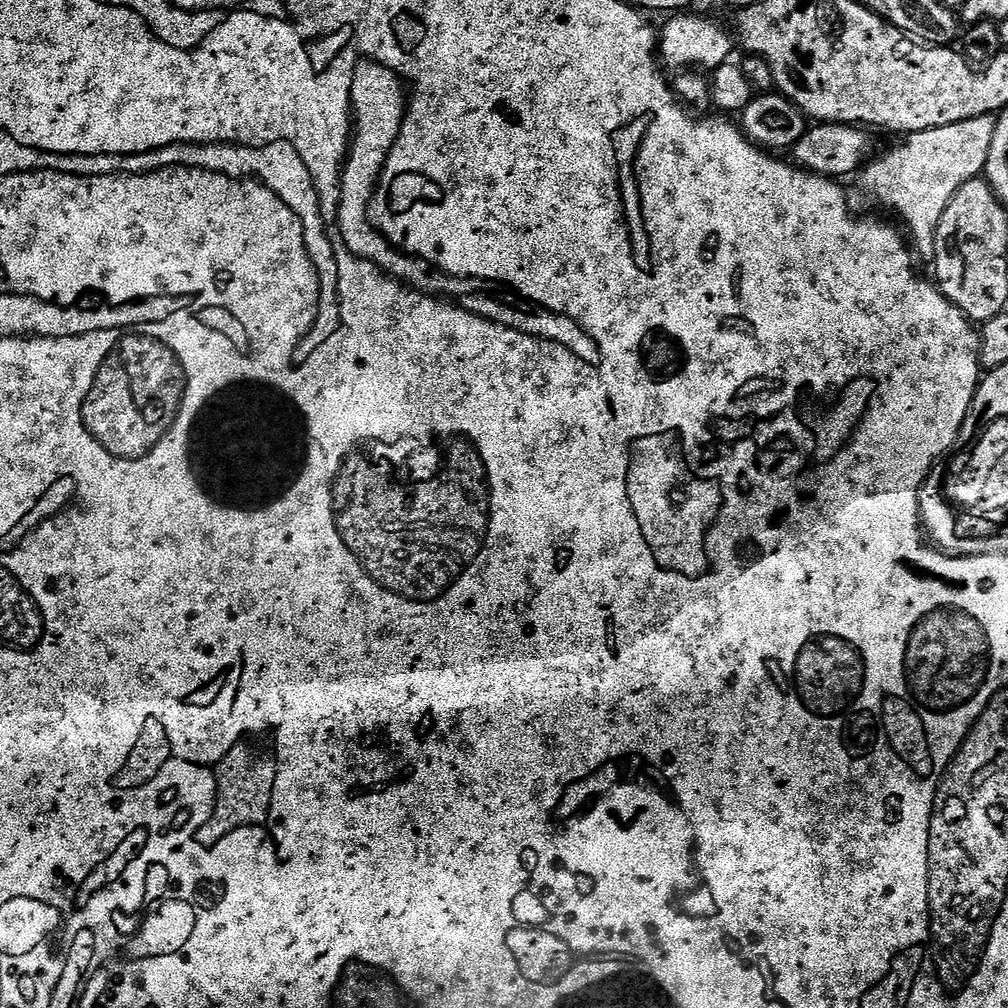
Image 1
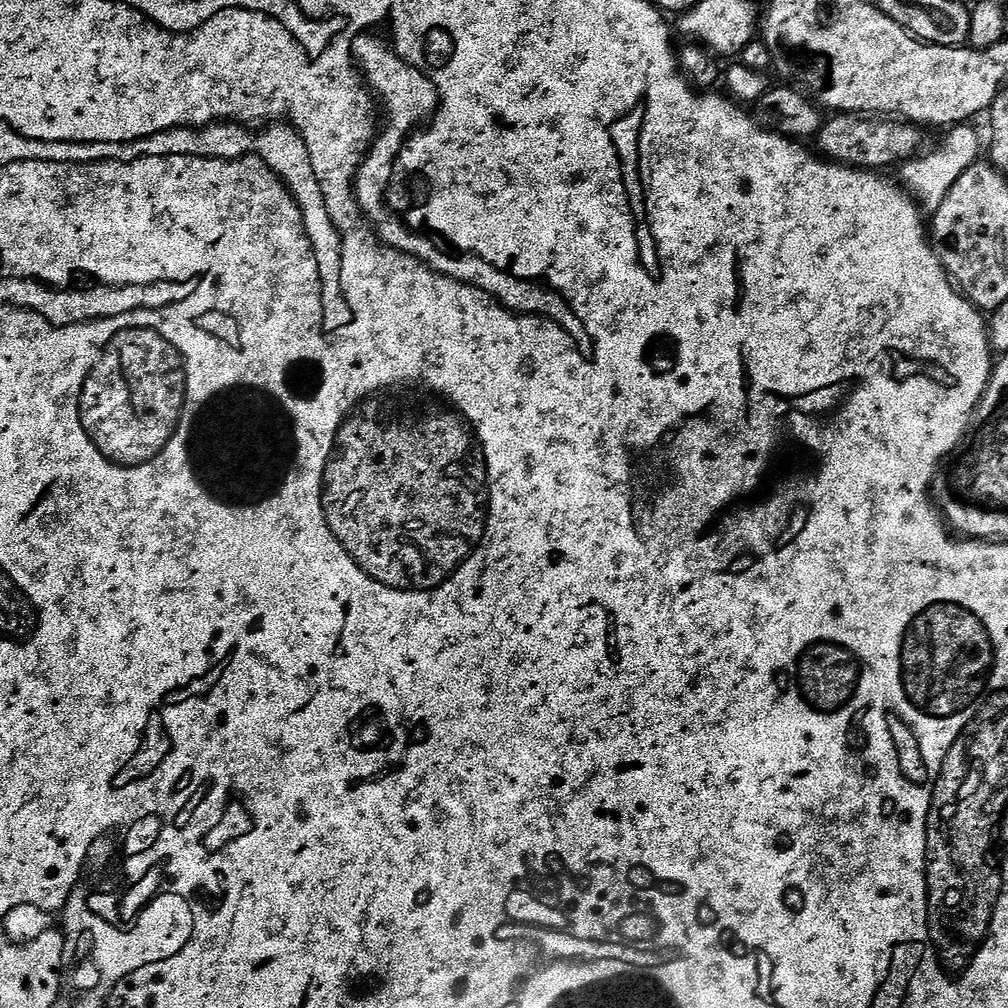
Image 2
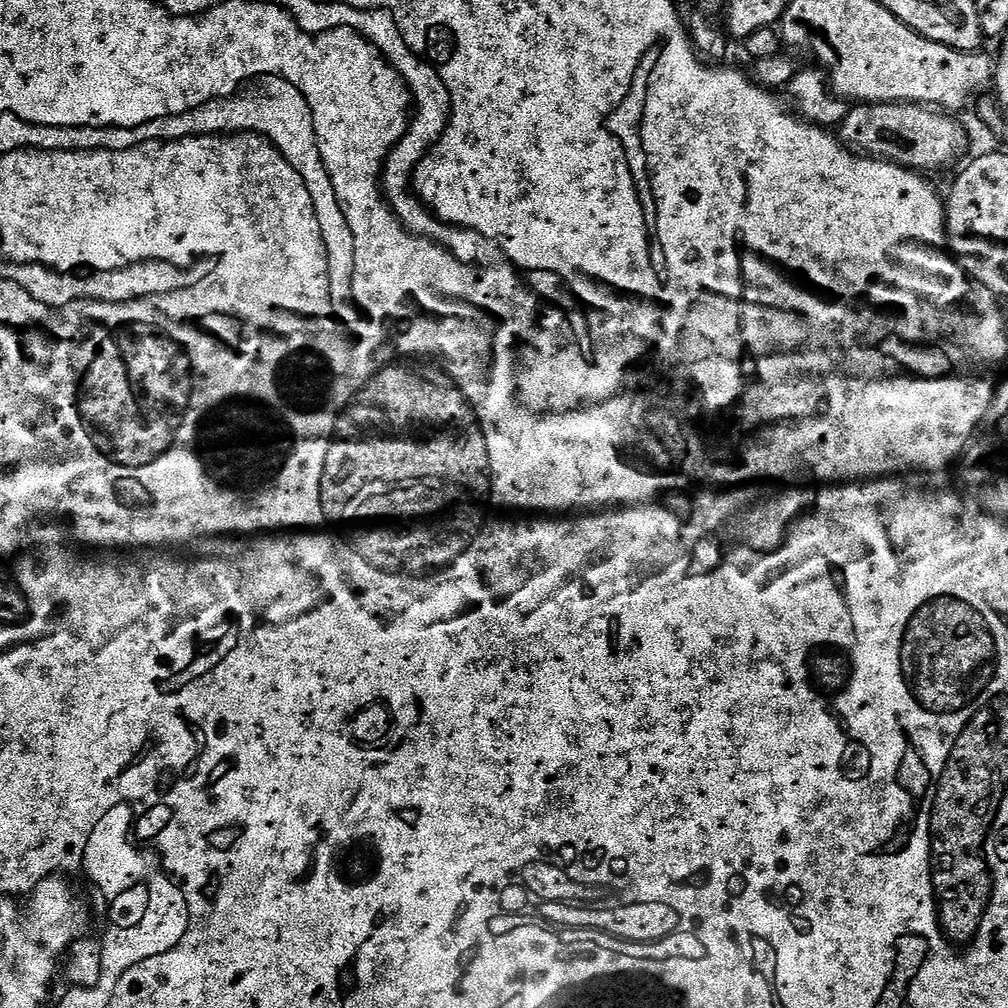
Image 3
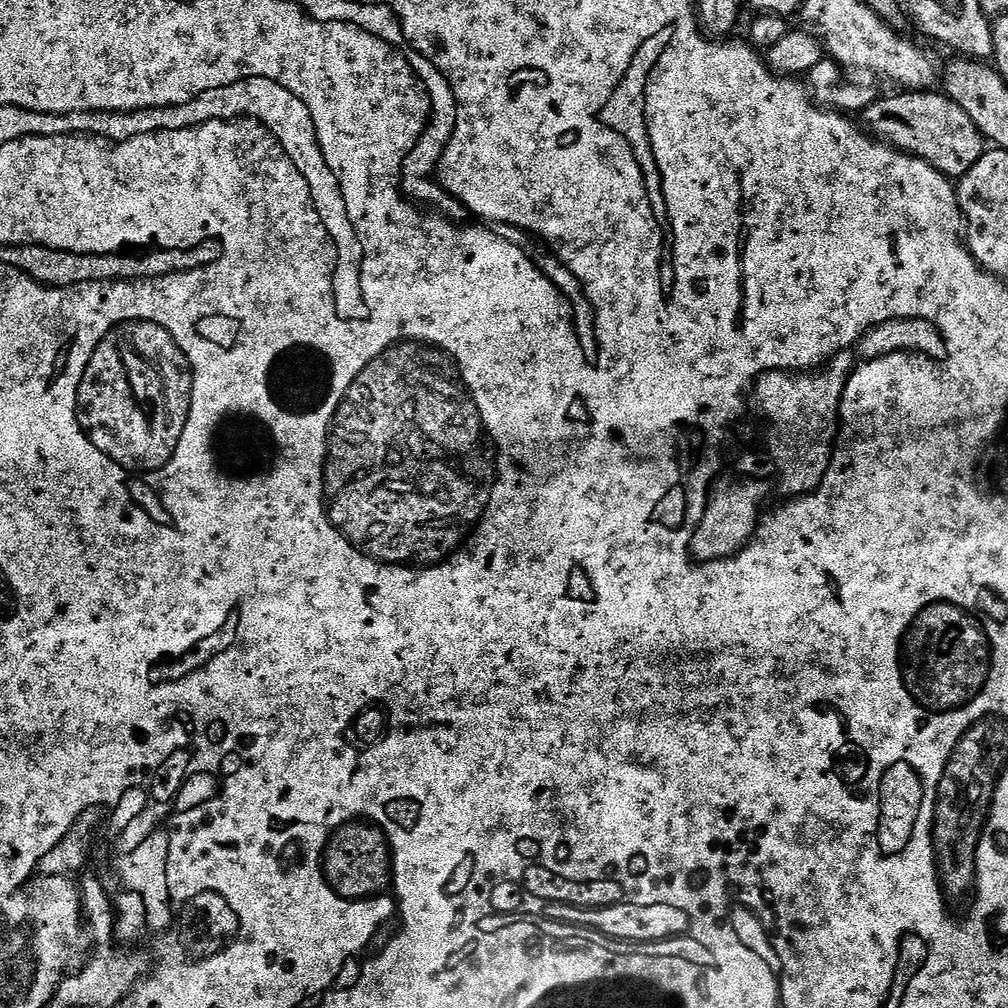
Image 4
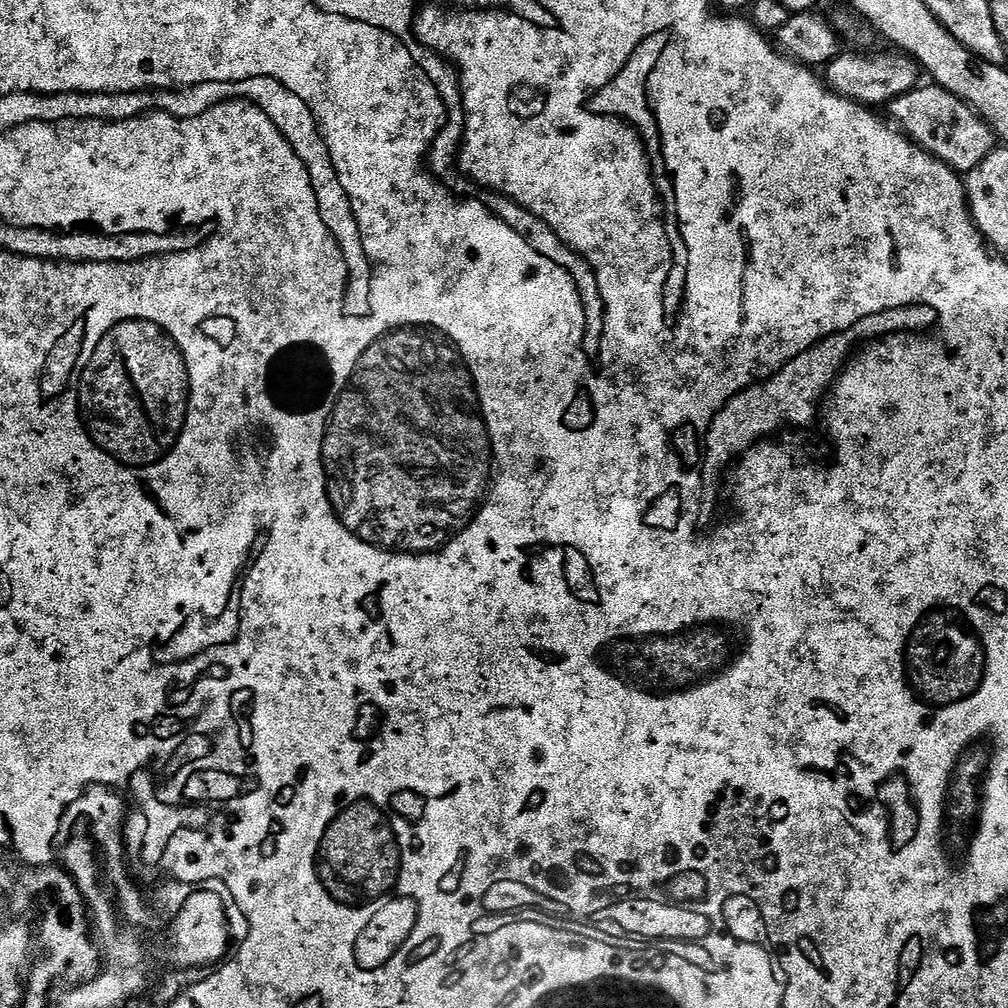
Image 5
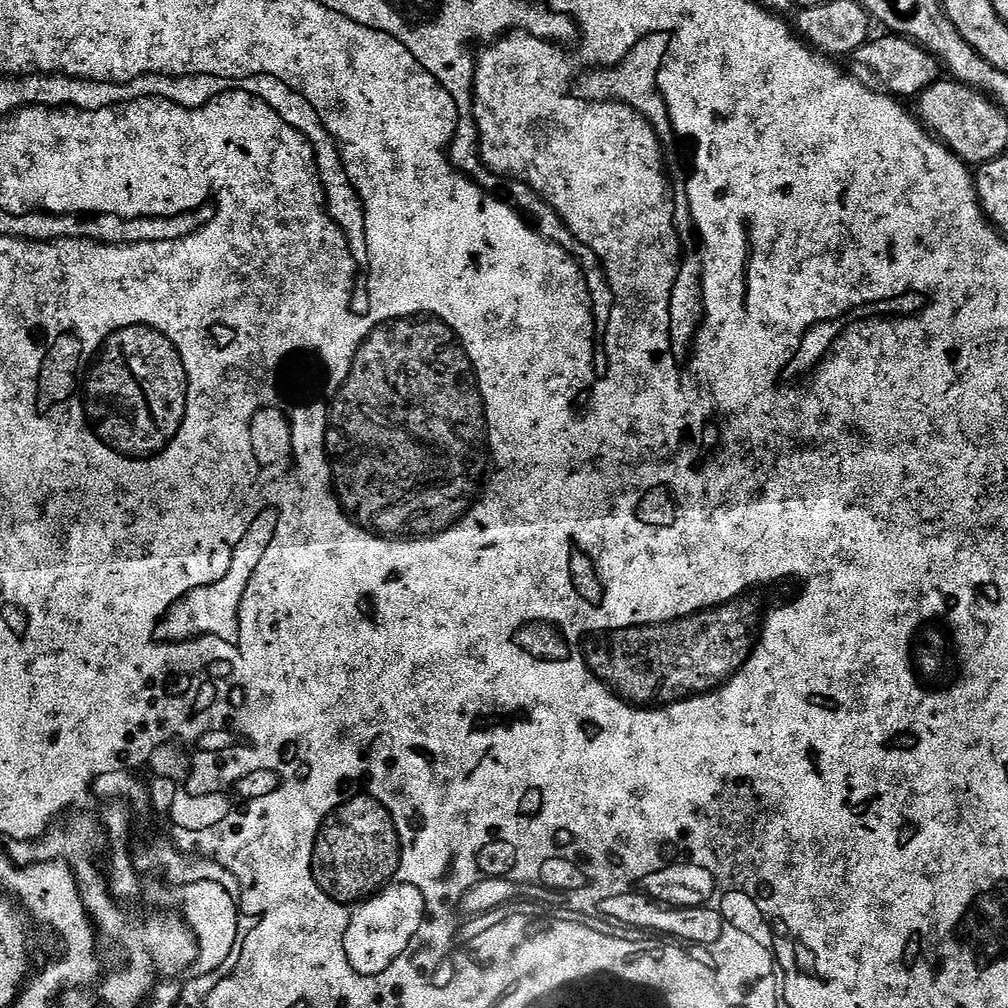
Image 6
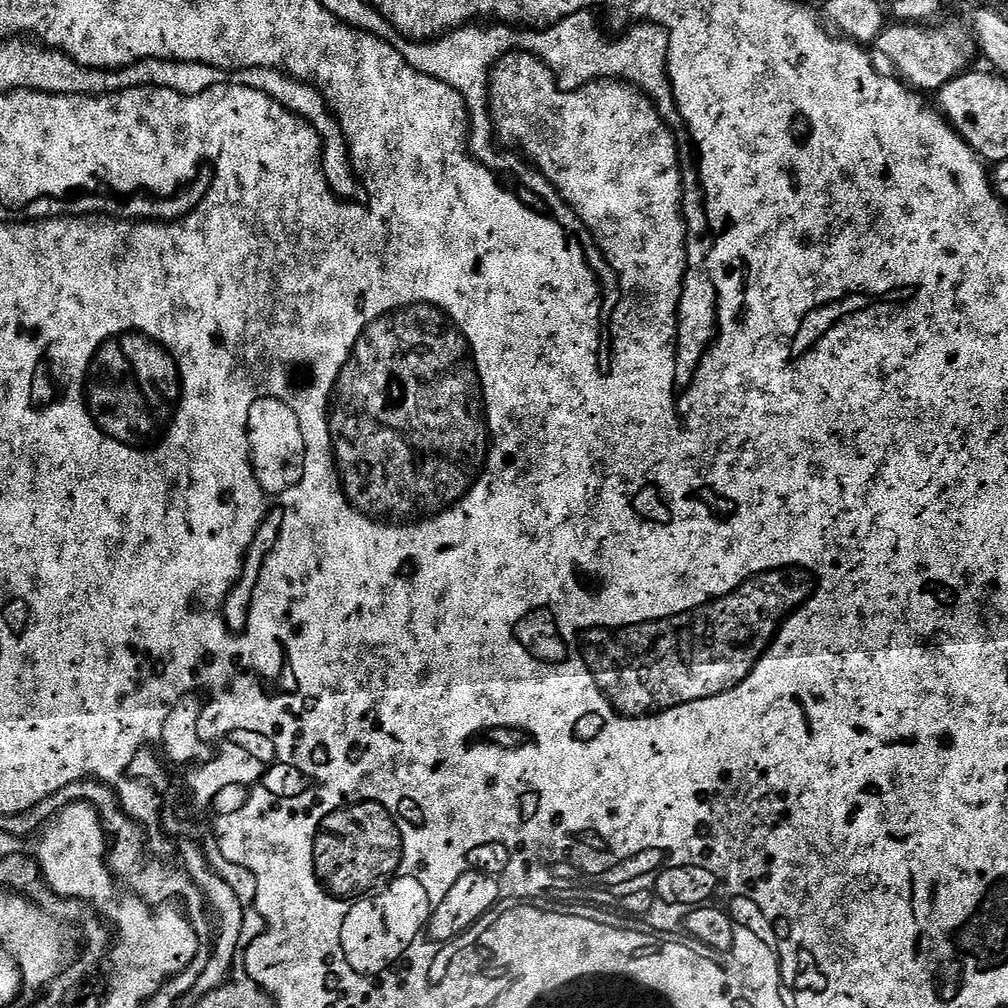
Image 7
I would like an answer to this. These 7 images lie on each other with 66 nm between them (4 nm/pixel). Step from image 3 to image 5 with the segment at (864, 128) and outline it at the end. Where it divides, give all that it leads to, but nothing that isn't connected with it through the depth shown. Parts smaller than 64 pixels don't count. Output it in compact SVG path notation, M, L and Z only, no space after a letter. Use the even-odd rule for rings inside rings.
M929 83L927 87L914 87L906 94L899 96L897 100L892 101L890 111L892 111L893 118L891 119L895 127L899 128L909 140L913 140L919 148L924 148L932 156L937 156L943 164L950 165L956 172L966 174L974 170L974 166L978 166L978 162L982 162L982 158L989 156L992 149L997 147L995 132L962 98L942 90L934 83Z

